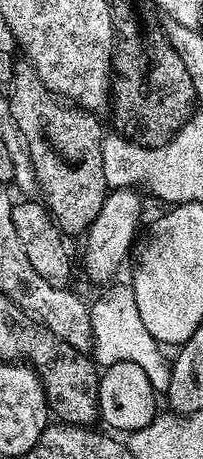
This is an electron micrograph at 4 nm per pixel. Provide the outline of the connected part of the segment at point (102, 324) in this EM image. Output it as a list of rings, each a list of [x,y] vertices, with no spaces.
[[[123,285],[116,291],[108,293],[105,299],[99,299],[90,304],[91,308],[91,342],[93,344],[93,359],[104,368],[114,363],[132,363],[145,369],[145,377],[153,385],[157,393],[166,393],[169,389],[171,363],[163,356],[164,348],[145,329],[141,321],[141,313],[137,313],[137,301],[133,297],[130,286]]]

